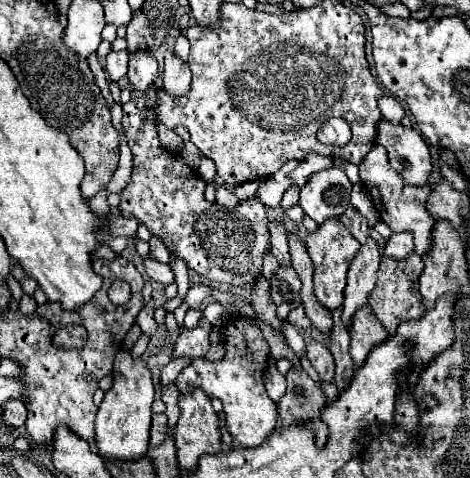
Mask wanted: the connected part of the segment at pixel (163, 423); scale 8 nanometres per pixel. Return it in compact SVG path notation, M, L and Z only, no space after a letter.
M153 415L153 425L151 425L151 439L149 439L149 447L159 447L165 441L167 435L167 415Z

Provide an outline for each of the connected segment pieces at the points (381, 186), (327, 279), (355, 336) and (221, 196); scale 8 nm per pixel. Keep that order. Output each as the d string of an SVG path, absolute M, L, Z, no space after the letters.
M375 143L375 147L365 155L365 159L359 165L359 177L365 183L365 187L369 189L375 209L379 211L381 221L393 231L393 233L401 233L401 231L409 231L415 235L415 253L419 257L425 257L431 247L433 247L433 227L435 221L431 219L431 215L425 209L427 197L431 195L431 187L411 187L407 183L403 183L403 179L399 179L399 175L395 175L395 171L391 171L391 165L387 163L387 151L385 147L381 147L379 143Z
M329 219L325 225L321 225L315 233L309 233L307 237L307 251L313 261L313 281L315 281L315 295L321 305L327 309L337 309L343 303L343 289L347 279L347 269L355 257L355 253L361 249L361 243L339 223L339 219Z
M369 305L361 307L355 315L353 315L353 327L351 327L351 347L349 347L349 355L353 357L353 365L355 369L361 369L367 355L383 341L389 339L385 327L379 323L379 319L373 315L373 311L369 309Z
M207 181L207 185L213 185L213 187L215 187L217 201L219 201L219 203L223 203L225 207L235 207L235 205L239 203L237 195L235 195L231 189L227 189L225 185L221 185L221 183L217 183L217 181Z

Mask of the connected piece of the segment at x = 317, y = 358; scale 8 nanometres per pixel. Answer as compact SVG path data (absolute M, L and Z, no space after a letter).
M309 341L309 343L307 343L307 359L309 359L311 365L315 367L319 379L321 379L323 383L333 383L333 371L335 371L333 355L331 355L331 351L329 351L323 343Z

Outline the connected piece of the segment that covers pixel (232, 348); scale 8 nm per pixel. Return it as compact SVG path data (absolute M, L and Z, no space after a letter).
M229 319L225 325L225 357L221 361L211 363L205 357L193 359L187 365L175 385L181 393L191 393L193 389L203 389L209 397L219 397L223 403L223 411L227 417L227 429L239 447L257 447L263 443L277 427L277 403L273 403L263 385L265 361L269 357L269 345L263 339L259 327L255 327L249 319Z

